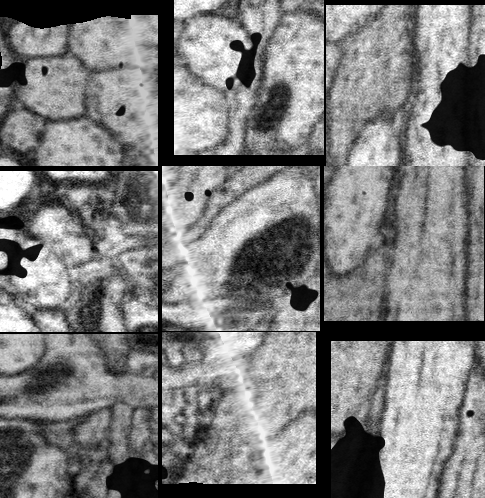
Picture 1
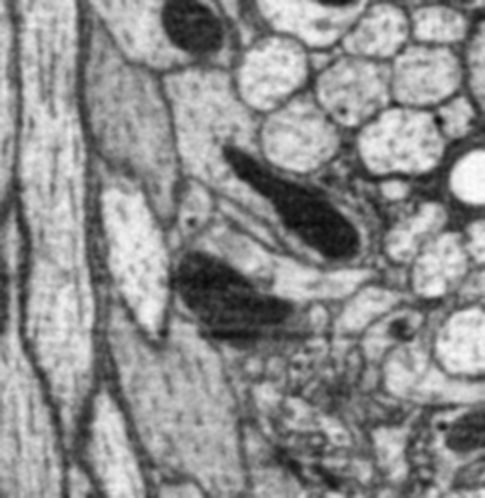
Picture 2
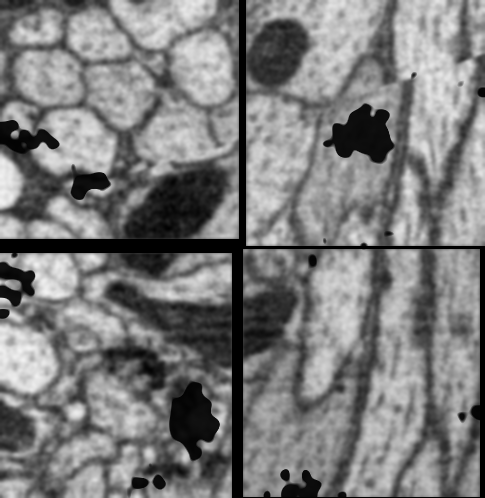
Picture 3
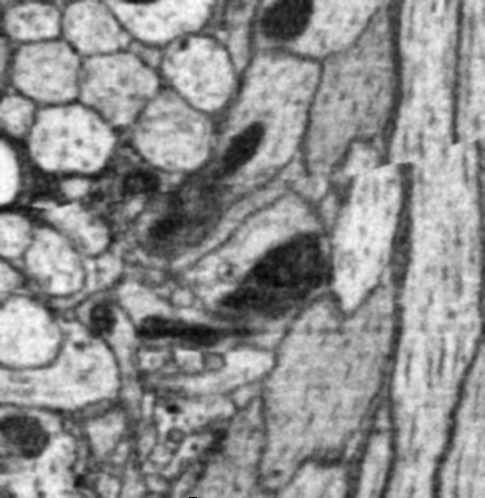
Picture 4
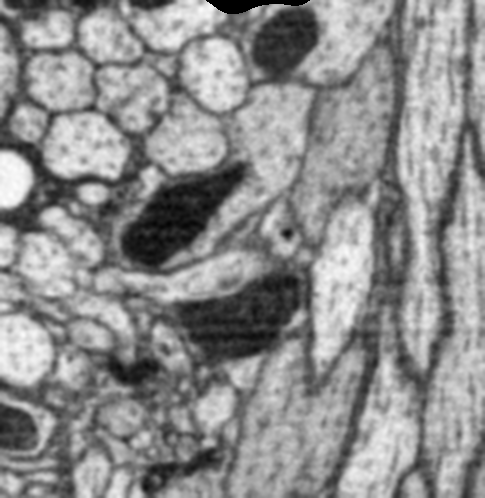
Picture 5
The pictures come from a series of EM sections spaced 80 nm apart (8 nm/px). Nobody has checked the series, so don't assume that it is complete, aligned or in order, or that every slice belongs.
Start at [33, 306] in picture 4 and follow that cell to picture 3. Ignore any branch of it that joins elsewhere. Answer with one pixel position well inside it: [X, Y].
[22, 359]

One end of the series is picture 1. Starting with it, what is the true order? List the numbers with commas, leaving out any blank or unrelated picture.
1, 4, 2, 5, 3

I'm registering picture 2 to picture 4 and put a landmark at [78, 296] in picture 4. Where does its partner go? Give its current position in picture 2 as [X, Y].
[417, 298]

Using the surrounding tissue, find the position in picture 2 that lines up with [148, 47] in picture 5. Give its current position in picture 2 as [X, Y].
[336, 47]

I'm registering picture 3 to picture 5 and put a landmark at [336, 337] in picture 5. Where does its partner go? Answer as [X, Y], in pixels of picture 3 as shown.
[339, 333]

